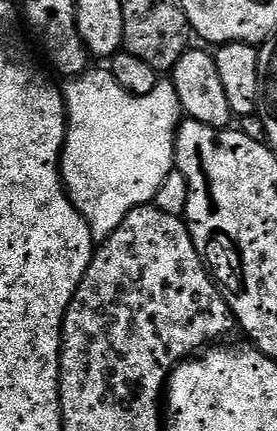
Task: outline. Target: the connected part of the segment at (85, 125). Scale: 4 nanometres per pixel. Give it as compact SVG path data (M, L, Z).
M91 68L86 73L78 75L77 78L67 81L65 85L66 146L62 150L62 165L60 167L62 180L66 188L66 193L74 201L74 207L82 213L84 220L90 225L90 231L92 232L95 243L101 244L106 238L112 236L112 232L116 232L116 228L120 228L120 224L124 224L128 212L132 212L138 206L148 206L153 203L160 184L164 184L164 176L168 176L168 172L175 169L174 137L177 136L179 125L184 118L182 105L176 96L176 88L174 87L173 81L159 81L158 86L152 88L152 92L148 92L148 96L132 96L128 92L124 92L124 88L120 88L120 84L116 84L116 80L110 74L109 69L106 68L102 68L102 70Z

